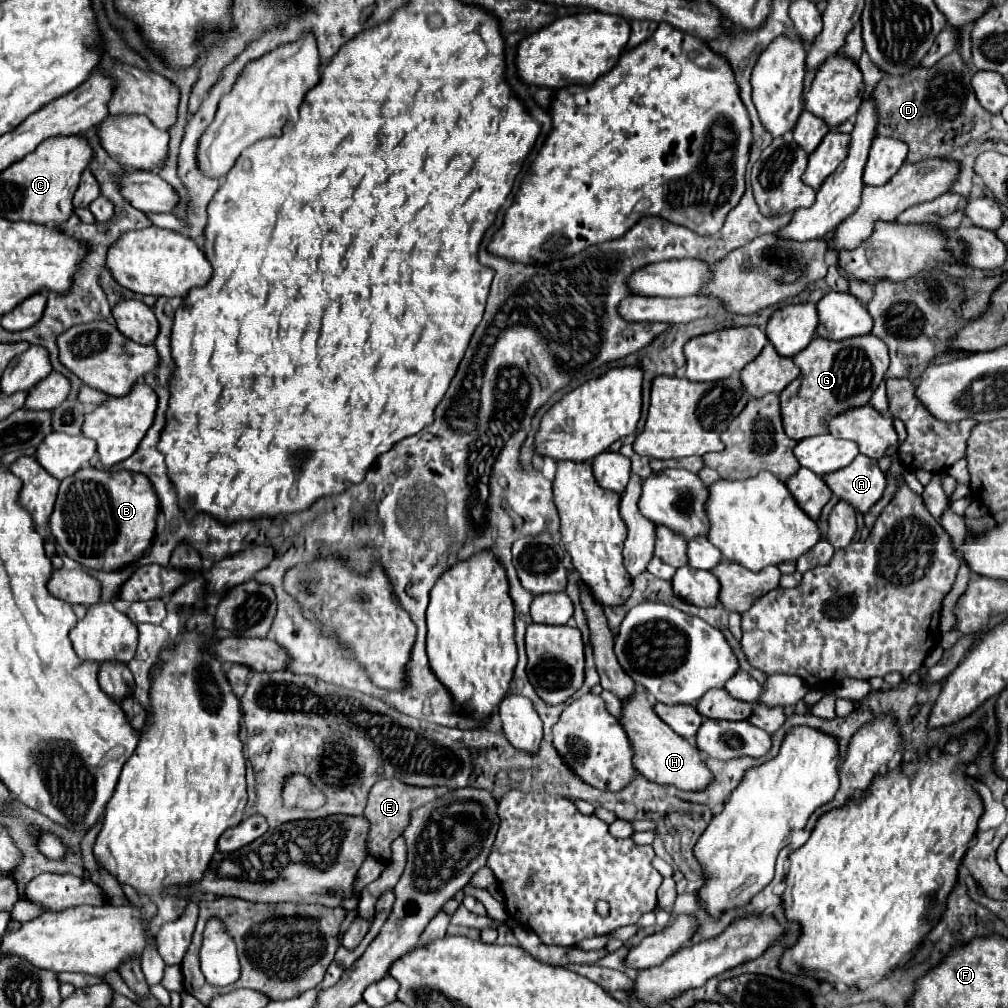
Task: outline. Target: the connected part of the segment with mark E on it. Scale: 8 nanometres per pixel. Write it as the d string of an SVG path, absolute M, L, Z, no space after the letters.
M384 779L380 783L374 783L370 797L368 797L368 805L364 811L364 817L368 817L370 821L370 835L368 835L368 849L374 857L378 857L380 861L390 861L390 843L400 837L404 833L404 827L408 825L410 813L416 807L422 807L424 803L438 799L440 795L444 795L448 789L446 787L408 787L406 783L400 783L398 779Z

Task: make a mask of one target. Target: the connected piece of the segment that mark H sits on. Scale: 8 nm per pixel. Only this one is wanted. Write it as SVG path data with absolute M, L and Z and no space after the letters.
M636 689L636 695L632 699L622 701L622 715L620 725L624 727L630 743L632 743L632 763L638 773L642 773L646 779L660 783L660 785L676 785L682 791L700 791L706 789L712 781L712 773L704 765L700 751L690 745L684 737L676 735L652 709L648 695L644 689Z

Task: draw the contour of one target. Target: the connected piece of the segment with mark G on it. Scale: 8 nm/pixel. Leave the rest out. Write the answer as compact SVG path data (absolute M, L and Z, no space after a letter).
M874 335L850 337L844 341L814 337L812 343L802 349L792 361L800 367L798 387L792 385L796 393L780 395L780 411L786 435L796 441L828 433L828 421L836 413L866 405L878 383L884 379L890 363L884 341Z

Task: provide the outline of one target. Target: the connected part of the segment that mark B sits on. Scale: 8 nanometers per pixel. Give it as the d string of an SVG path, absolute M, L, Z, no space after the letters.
M84 467L60 483L50 531L64 553L82 567L116 571L136 563L150 547L158 507L158 497L142 473Z

